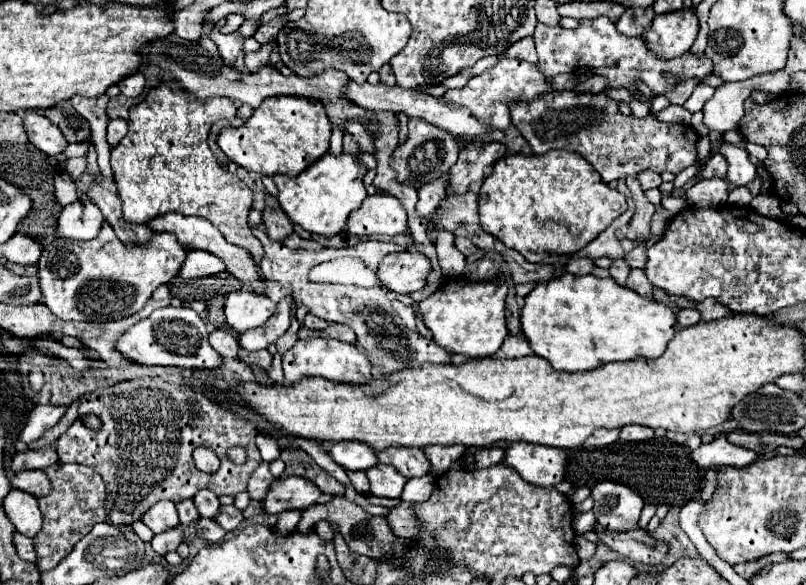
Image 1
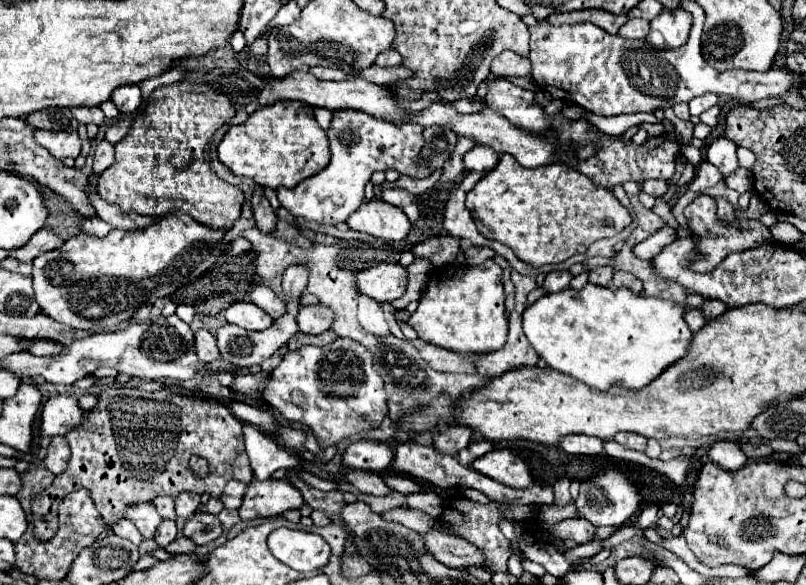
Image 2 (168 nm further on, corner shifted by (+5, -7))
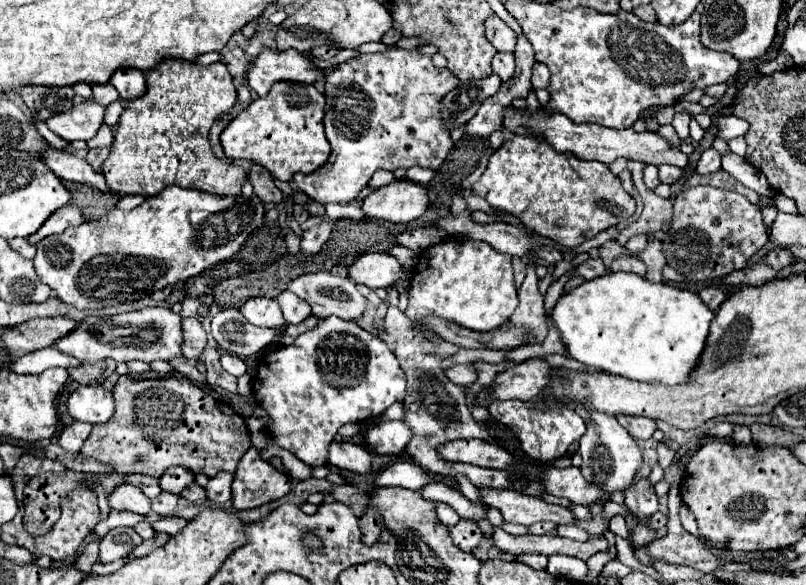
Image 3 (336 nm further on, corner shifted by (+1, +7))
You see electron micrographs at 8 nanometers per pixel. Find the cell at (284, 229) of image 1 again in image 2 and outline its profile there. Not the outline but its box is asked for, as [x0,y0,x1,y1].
[251,186,277,232]

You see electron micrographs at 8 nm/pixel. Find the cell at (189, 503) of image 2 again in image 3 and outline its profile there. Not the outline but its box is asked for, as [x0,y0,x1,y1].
[159,466,195,494]

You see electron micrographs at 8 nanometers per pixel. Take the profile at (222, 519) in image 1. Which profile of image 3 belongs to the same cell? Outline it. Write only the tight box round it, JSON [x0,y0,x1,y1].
[151,516,189,536]

